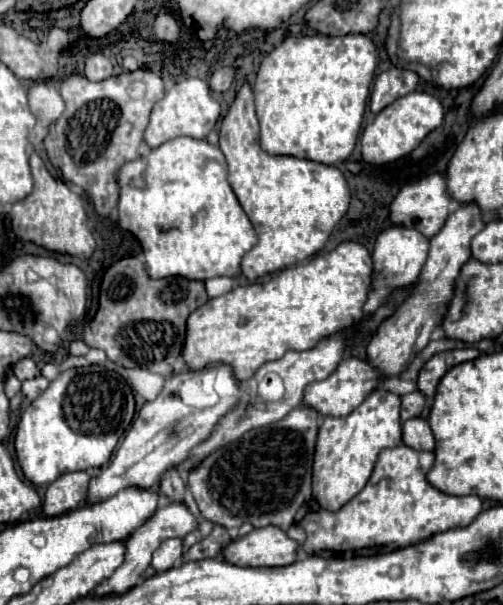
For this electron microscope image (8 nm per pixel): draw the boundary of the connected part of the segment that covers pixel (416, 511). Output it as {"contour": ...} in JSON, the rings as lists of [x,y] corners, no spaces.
{"contour":[[[405,444],[383,450],[367,486],[353,500],[349,500],[337,512],[317,508],[303,516],[301,526],[305,526],[307,532],[303,550],[307,554],[363,548],[399,550],[403,546],[431,538],[437,532],[471,524],[481,512],[481,498],[449,496],[433,488],[427,482],[427,472],[433,468],[433,460],[433,452],[417,452]]]}

